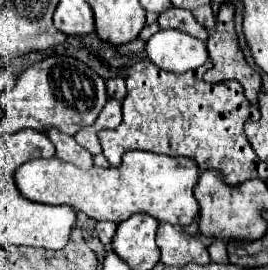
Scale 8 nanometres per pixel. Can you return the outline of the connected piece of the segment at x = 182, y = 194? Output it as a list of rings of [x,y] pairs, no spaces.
[[[126,151],[122,165],[112,169],[78,169],[72,163],[52,159],[34,159],[18,167],[16,183],[20,193],[36,203],[70,205],[94,221],[122,223],[134,213],[146,213],[170,225],[190,225],[198,213],[194,185],[198,183],[198,165],[188,157],[168,157],[150,151]]]

